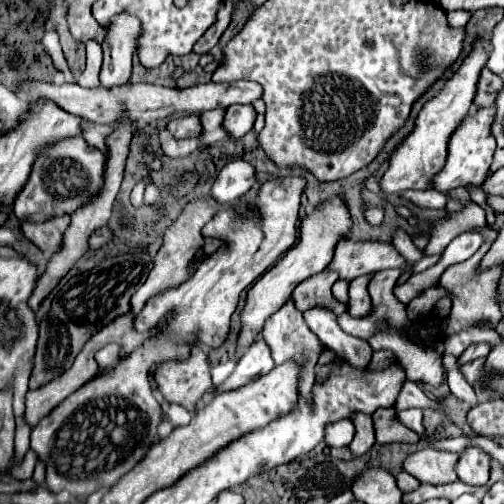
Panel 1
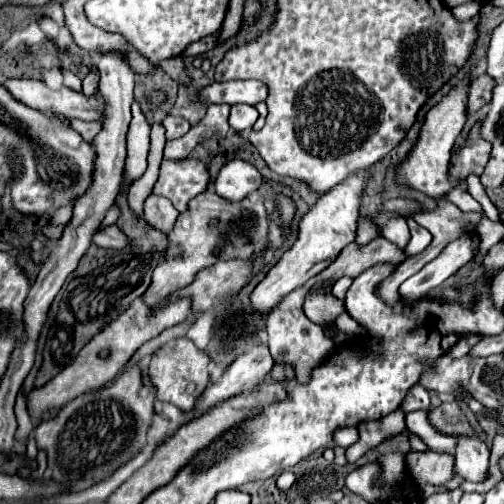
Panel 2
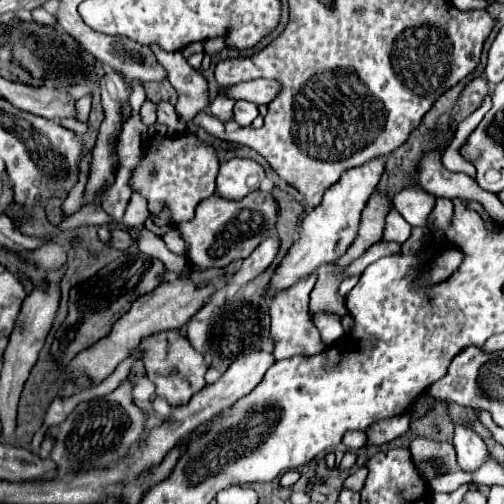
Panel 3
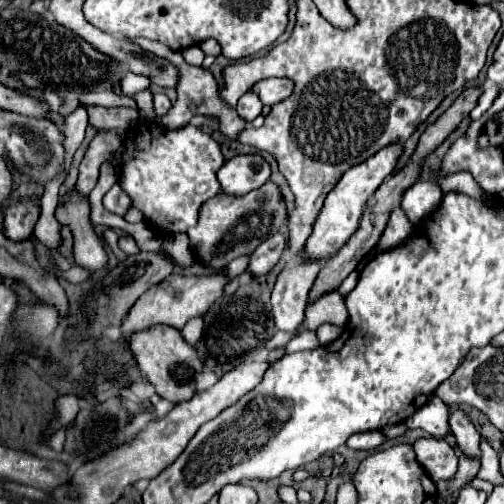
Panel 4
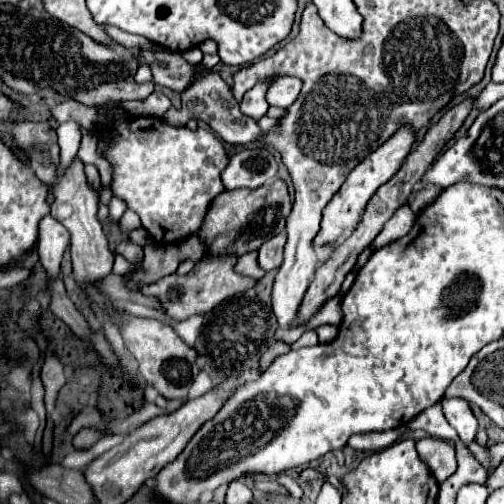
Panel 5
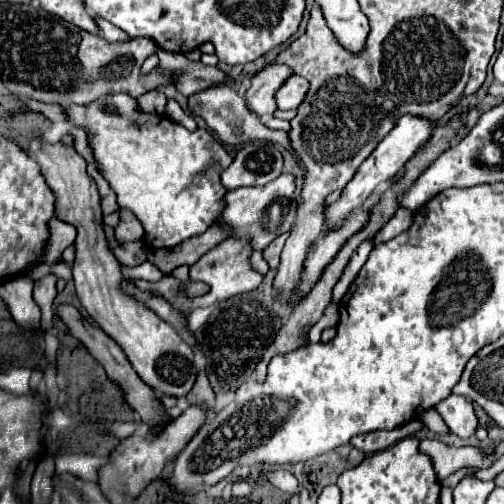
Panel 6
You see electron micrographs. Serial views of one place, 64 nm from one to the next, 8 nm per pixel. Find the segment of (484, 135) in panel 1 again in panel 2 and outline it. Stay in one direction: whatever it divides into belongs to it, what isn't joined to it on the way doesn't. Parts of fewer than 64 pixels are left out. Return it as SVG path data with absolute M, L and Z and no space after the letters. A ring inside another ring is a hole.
M478 120L466 134L464 138L464 146L460 146L450 160L450 168L448 168L448 176L452 180L466 180L470 174L482 176L488 160L490 160L490 152L492 152L492 144L488 140L482 138L482 122Z

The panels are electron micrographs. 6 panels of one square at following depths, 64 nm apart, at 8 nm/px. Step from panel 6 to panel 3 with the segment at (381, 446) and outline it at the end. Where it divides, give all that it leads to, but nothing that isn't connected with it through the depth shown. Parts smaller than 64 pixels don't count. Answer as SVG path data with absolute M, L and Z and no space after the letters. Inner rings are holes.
M350 430L350 432L346 432L344 438L342 438L342 444L344 444L346 448L352 448L352 450L362 448L364 442L366 442L366 434L360 432L360 430Z

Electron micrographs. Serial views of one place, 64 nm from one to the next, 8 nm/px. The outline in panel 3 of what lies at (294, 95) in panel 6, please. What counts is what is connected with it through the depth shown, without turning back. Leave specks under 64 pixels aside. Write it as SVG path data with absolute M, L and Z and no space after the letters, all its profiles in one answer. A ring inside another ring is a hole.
M248 80L248 82L220 88L218 94L228 96L230 100L248 100L254 104L268 104L278 90L280 88L274 80Z

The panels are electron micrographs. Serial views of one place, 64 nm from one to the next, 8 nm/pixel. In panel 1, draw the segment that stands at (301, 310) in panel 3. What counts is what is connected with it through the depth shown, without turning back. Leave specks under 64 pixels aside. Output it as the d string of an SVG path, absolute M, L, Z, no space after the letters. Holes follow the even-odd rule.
M286 302L276 314L270 316L270 320L266 320L264 328L262 328L262 334L264 334L264 340L266 344L270 346L272 350L272 358L276 364L282 364L286 360L298 360L302 362L302 396L308 400L308 404L312 402L312 386L314 386L314 366L316 366L316 360L322 352L322 346L320 340L316 340L316 336L312 336L312 332L308 332L308 326L304 324L304 318L302 318L302 312L296 310L294 302Z

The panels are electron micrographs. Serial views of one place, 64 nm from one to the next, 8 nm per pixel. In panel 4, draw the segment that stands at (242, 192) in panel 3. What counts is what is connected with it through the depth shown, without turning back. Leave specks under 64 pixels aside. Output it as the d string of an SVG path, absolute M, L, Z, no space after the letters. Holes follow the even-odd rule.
M234 156L218 170L218 182L224 194L244 196L260 188L270 178L270 166L262 156Z

